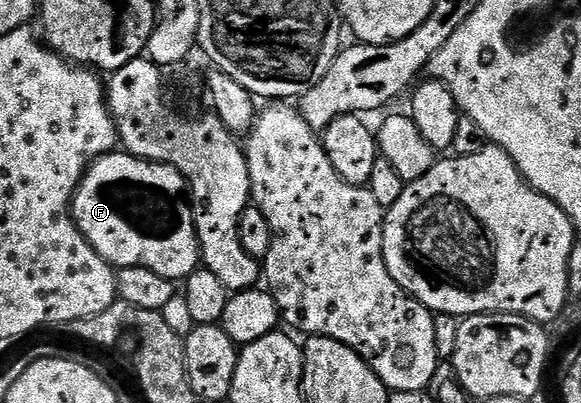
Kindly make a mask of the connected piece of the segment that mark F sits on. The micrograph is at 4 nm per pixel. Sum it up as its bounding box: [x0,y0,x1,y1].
[72,150,201,282]

